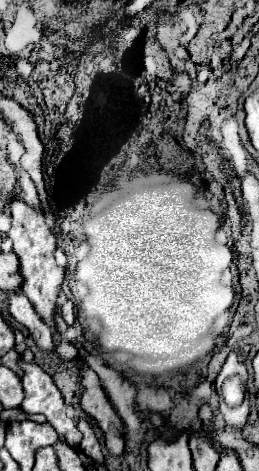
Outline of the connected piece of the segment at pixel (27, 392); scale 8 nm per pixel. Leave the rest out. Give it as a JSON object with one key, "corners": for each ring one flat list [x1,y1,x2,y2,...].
{"corners":[[18,360,18,366,22,368,22,388,24,388,24,400,20,408,28,414,44,414,46,420,54,426,60,438,72,448,80,444,80,432,76,428,76,420,66,416,66,404,56,388,54,380,32,362]]}

